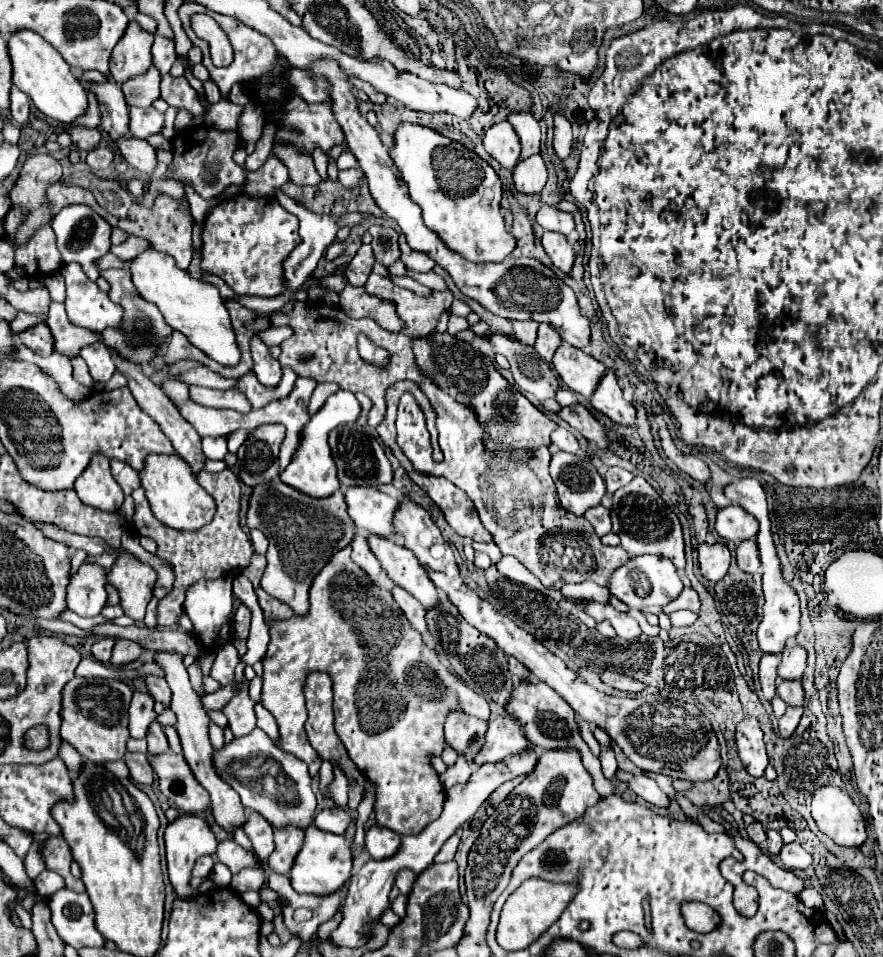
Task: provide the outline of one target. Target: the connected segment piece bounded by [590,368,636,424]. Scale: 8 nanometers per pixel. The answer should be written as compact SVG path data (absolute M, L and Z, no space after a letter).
M610 368L598 382L596 392L590 398L590 404L598 412L606 414L608 418L612 418L614 422L620 422L620 424L632 424L636 418L636 408L622 398L622 388L618 386L616 374Z

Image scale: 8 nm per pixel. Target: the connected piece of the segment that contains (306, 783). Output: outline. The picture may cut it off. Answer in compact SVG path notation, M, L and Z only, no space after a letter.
M254 728L250 736L236 738L220 752L214 752L214 764L216 772L220 772L220 776L240 794L242 804L258 810L274 828L296 826L306 830L314 822L316 796L310 786L312 780L306 764L292 754L280 752L264 730Z

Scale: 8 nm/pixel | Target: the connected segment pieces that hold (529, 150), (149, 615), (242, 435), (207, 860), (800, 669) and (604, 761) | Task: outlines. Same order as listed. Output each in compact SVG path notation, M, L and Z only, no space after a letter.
M514 112L508 116L508 122L514 126L516 134L520 136L522 142L522 156L520 160L530 158L532 154L540 152L540 126L534 120L534 116L530 112Z
M153 597L148 603L145 619L144 619L145 625L148 628L154 629L158 626L156 620L156 609L157 609L158 602L159 600L156 597Z
M236 430L236 432L232 432L232 436L230 436L227 441L228 451L232 454L236 454L238 446L246 440L246 436L248 436L246 430Z
M202 856L202 858L198 858L192 874L200 876L200 878L208 878L208 874L212 872L212 868L214 868L214 858L212 856Z
M794 642L786 644L786 648L780 654L780 664L778 664L778 676L780 678L802 678L806 668L806 650Z
M601 749L601 754L599 756L599 760L601 763L602 771L604 776L611 780L614 776L615 772L618 769L617 761L615 758L615 753L613 749Z

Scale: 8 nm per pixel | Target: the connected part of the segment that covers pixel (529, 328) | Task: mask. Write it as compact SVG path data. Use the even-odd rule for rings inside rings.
M514 320L512 326L514 326L514 338L518 342L530 344L530 346L534 344L534 340L536 340L536 328L538 328L538 324L534 320L524 320L524 322Z

